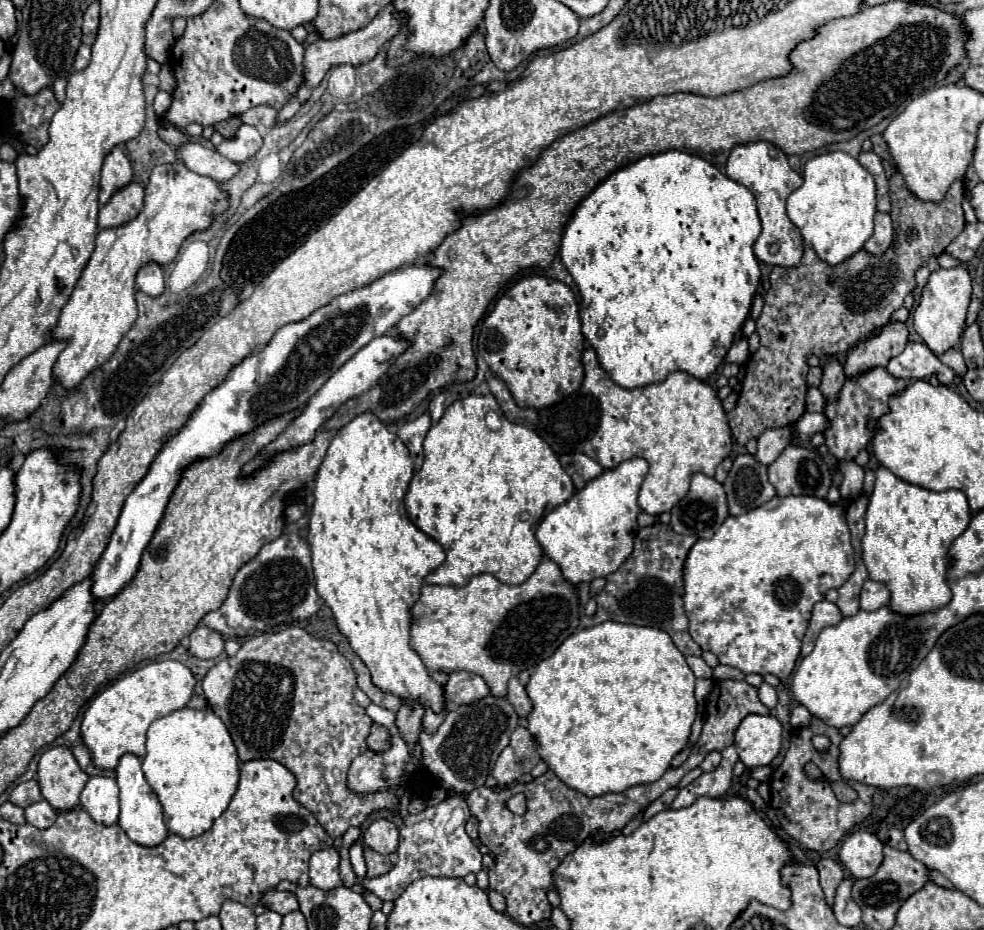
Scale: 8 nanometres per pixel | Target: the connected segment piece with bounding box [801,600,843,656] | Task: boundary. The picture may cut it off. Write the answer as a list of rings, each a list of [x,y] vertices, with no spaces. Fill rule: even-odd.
[[[821,600],[815,604],[813,608],[813,618],[811,618],[811,624],[807,628],[807,634],[803,638],[803,648],[801,648],[801,656],[807,656],[813,646],[815,646],[815,640],[819,636],[819,632],[827,626],[835,626],[843,620],[839,608],[833,604],[833,602],[827,602],[827,600]]]

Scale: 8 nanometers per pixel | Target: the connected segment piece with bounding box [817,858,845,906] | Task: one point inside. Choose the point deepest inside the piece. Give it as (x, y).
(830, 871)

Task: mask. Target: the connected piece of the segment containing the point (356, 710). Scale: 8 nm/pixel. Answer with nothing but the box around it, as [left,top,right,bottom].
[203,626,399,838]

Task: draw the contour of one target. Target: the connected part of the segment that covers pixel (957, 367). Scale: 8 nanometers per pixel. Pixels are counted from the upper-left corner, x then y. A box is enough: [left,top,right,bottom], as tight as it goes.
[938,347,967,376]

